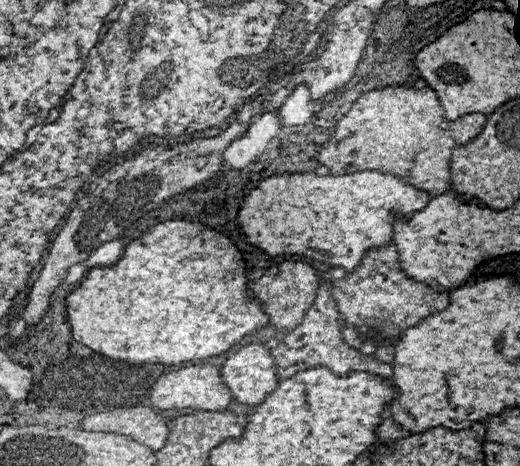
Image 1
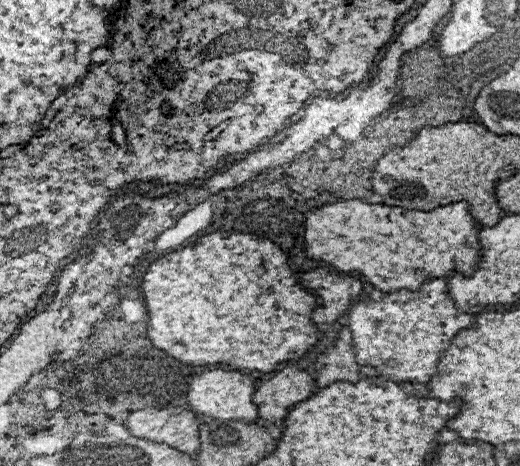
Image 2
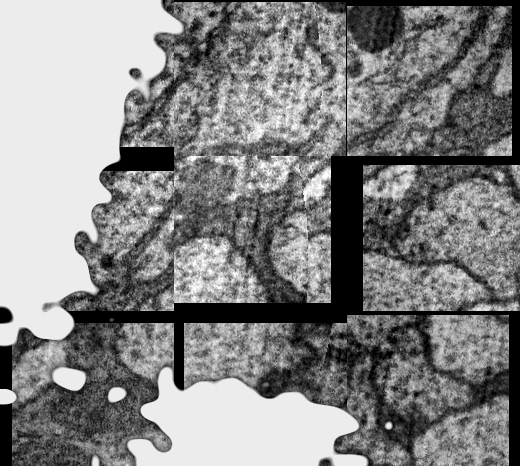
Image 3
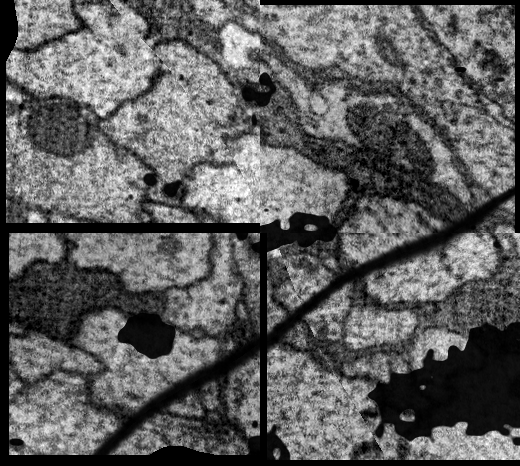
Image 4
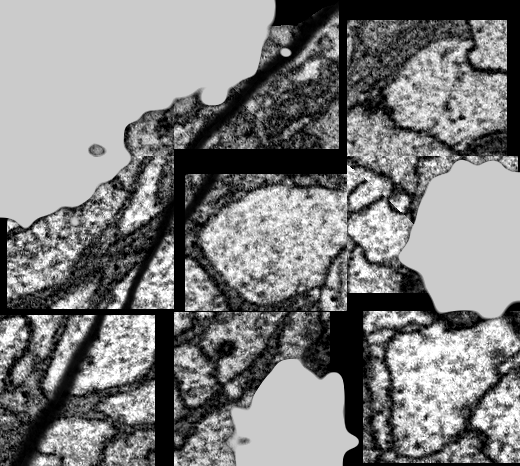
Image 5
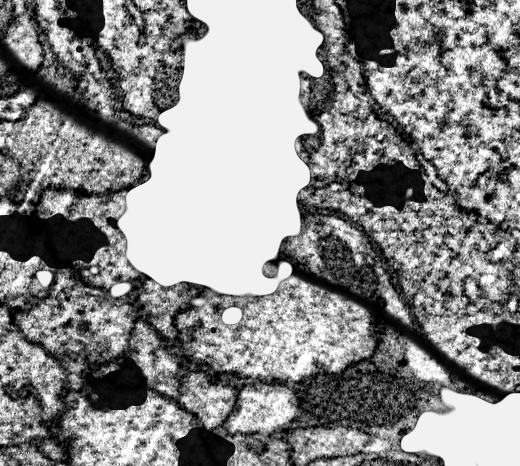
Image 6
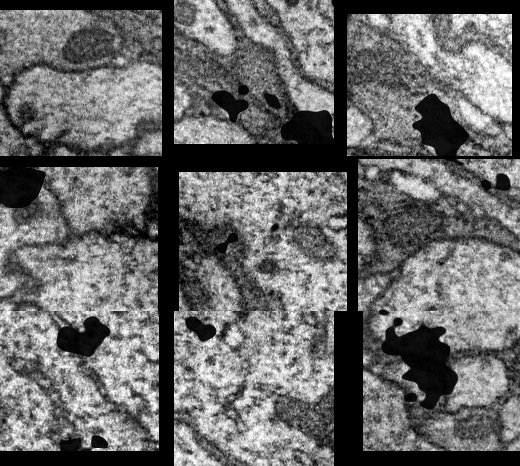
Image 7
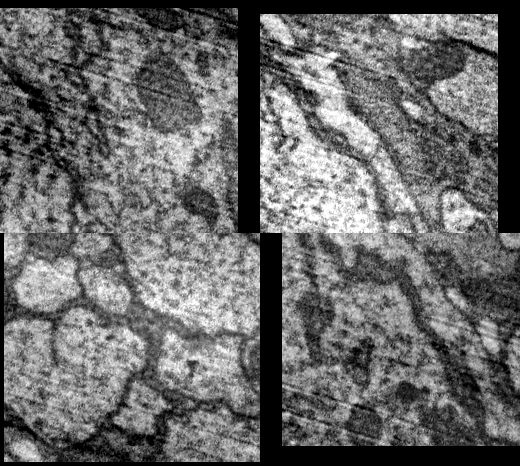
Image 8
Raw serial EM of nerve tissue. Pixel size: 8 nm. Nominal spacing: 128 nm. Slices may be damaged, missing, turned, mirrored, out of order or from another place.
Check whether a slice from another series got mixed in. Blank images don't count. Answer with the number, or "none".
none

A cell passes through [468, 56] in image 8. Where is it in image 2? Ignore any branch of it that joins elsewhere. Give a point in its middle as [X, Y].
[460, 162]

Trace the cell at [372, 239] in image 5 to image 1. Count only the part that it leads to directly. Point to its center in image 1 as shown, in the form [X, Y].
[448, 239]

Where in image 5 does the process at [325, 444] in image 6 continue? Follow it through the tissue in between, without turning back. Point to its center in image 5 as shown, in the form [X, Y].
[78, 442]

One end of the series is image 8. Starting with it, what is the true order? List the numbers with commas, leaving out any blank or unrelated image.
8, 7, 2, 6, 1, 3, 4, 5

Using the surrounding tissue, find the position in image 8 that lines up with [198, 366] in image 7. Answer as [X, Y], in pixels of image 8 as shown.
[295, 188]

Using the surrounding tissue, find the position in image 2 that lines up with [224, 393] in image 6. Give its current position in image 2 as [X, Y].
[252, 380]

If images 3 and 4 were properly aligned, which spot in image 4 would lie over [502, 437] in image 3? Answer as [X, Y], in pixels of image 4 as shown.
[111, 344]

